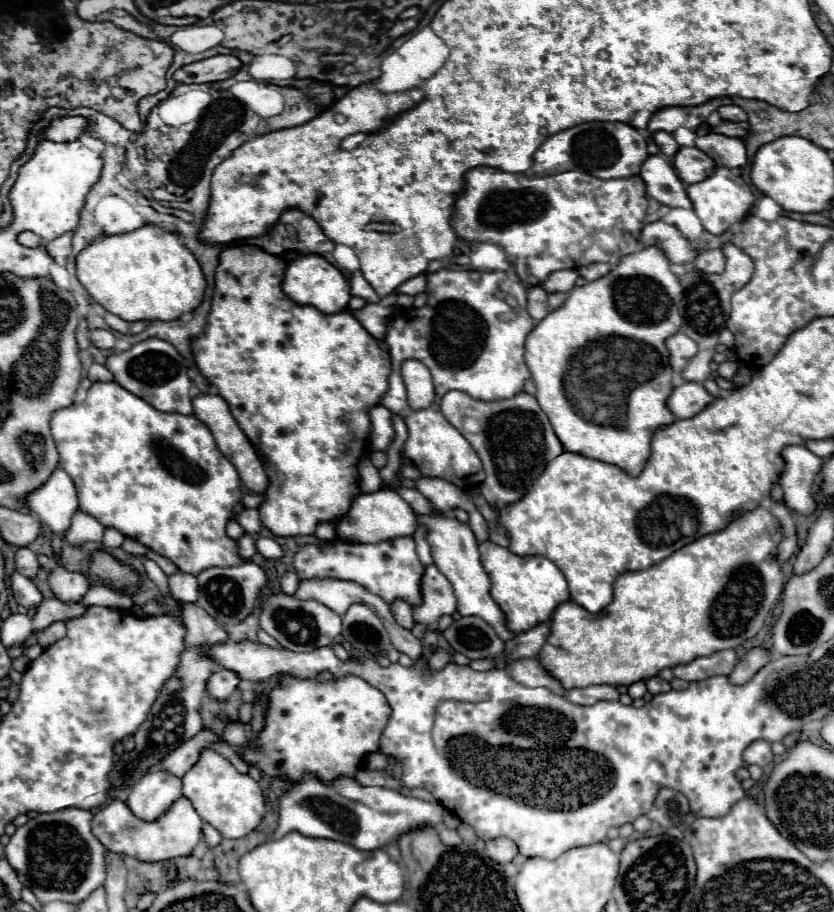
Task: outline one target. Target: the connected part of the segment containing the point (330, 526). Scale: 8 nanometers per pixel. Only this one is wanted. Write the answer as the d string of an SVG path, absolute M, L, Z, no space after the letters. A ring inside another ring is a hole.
M322 522L318 528L316 528L316 536L320 540L334 540L336 538L336 522Z

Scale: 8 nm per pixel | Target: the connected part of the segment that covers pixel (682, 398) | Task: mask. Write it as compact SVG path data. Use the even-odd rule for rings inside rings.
M698 382L676 386L668 398L668 408L676 418L692 418L712 402L712 394Z

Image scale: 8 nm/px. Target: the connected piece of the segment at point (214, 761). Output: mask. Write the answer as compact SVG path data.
M212 748L202 750L202 758L184 774L182 784L182 794L190 798L200 818L212 824L224 838L244 838L260 824L266 812L260 784L250 776L240 774L226 758L222 758Z

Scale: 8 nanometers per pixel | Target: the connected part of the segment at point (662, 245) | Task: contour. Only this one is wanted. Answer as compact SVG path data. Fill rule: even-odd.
M662 220L646 224L640 232L638 242L646 248L648 246L660 248L672 264L686 264L686 262L694 260L694 256L698 254L688 238L684 238L674 226L662 222Z

